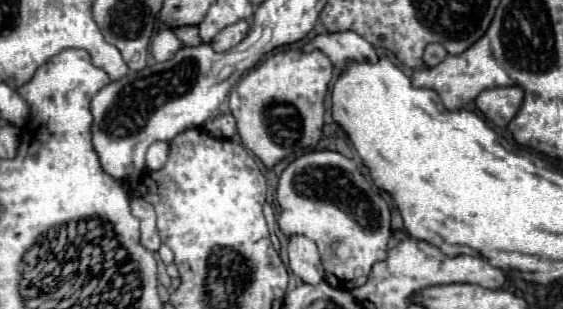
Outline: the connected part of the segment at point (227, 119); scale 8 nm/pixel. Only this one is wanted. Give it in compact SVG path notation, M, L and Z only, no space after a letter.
M232 113L218 115L216 119L210 119L204 125L204 131L212 137L218 137L218 139L232 139L236 135L236 119Z

